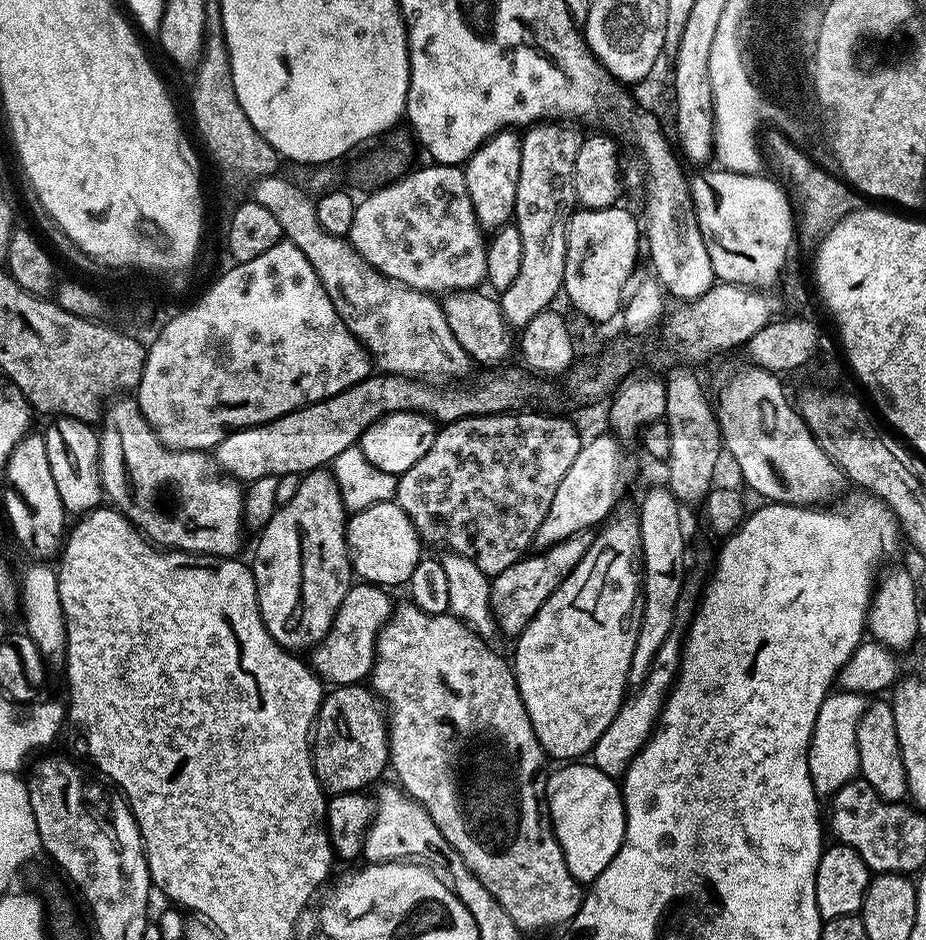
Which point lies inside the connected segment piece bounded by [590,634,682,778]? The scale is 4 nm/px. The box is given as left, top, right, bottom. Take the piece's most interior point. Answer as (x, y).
(621, 741)

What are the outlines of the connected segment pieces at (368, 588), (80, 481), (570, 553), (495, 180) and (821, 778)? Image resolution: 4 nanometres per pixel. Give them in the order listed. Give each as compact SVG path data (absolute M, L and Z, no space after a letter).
M356 582L346 598L342 598L342 606L336 611L332 628L322 643L310 652L310 667L321 681L332 686L358 684L371 673L372 664L376 661L376 637L380 635L394 607L394 600L384 592L387 591L383 587Z
M56 416L53 424L42 432L46 446L46 458L50 462L50 474L54 474L54 486L58 486L58 498L62 498L65 513L83 514L101 507L106 488L100 474L100 440L87 420Z
M591 531L575 532L570 534L570 538L552 544L536 554L540 556L525 555L518 562L514 562L514 566L506 566L502 574L491 577L489 606L492 608L492 618L501 633L505 632L509 638L520 635L520 631L532 621L542 602L546 602L546 598L554 594L556 587L572 573L574 566L578 566L578 562L588 553L592 537Z
M505 130L493 136L463 165L466 190L474 202L474 214L481 229L495 230L509 223L516 210L518 170L522 170L522 136L519 131Z
M833 691L822 702L818 718L814 722L812 737L808 743L808 765L810 778L820 798L831 797L832 793L857 779L860 770L860 755L856 741L856 727L866 707L866 700L858 692Z

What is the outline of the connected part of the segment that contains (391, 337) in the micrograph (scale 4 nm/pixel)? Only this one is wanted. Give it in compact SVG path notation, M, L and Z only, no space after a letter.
M280 175L259 177L253 183L256 185L250 192L251 199L256 200L258 206L270 210L270 214L274 214L275 220L278 221L283 239L298 246L298 250L306 254L306 262L314 266L314 274L318 274L318 282L322 282L322 290L326 290L330 302L334 302L334 310L338 310L346 330L350 330L350 334L354 334L357 342L368 352L371 363L381 373L389 376L407 376L410 380L422 380L426 384L437 386L464 378L460 376L467 374L470 357L466 350L462 350L462 346L458 346L458 338L454 338L453 332L450 331L450 322L446 322L441 301L435 295L407 288L405 284L384 276L370 267L352 249L352 245L345 237L326 234L326 230L322 230L318 222L315 199L301 185L300 189L298 185L291 184L286 177Z

